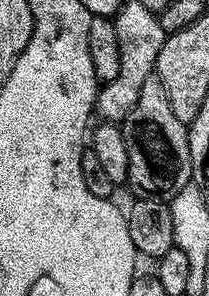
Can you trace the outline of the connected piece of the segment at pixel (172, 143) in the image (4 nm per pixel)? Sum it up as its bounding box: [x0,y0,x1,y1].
[121,74,193,197]

